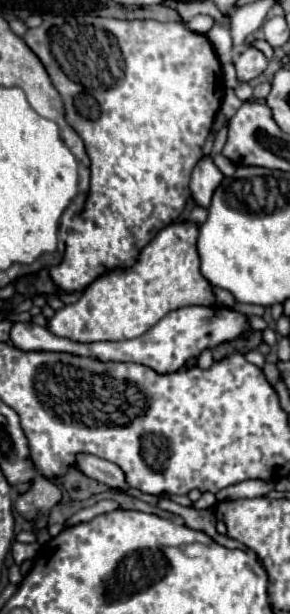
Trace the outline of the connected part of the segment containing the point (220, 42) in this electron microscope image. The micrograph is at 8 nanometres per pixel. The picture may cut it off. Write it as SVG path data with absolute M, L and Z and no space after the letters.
M213 25L213 29L207 33L207 37L209 37L209 41L213 43L219 61L221 61L223 65L225 65L225 63L231 63L231 61L233 61L233 41L231 41L229 29L219 27L219 25Z

